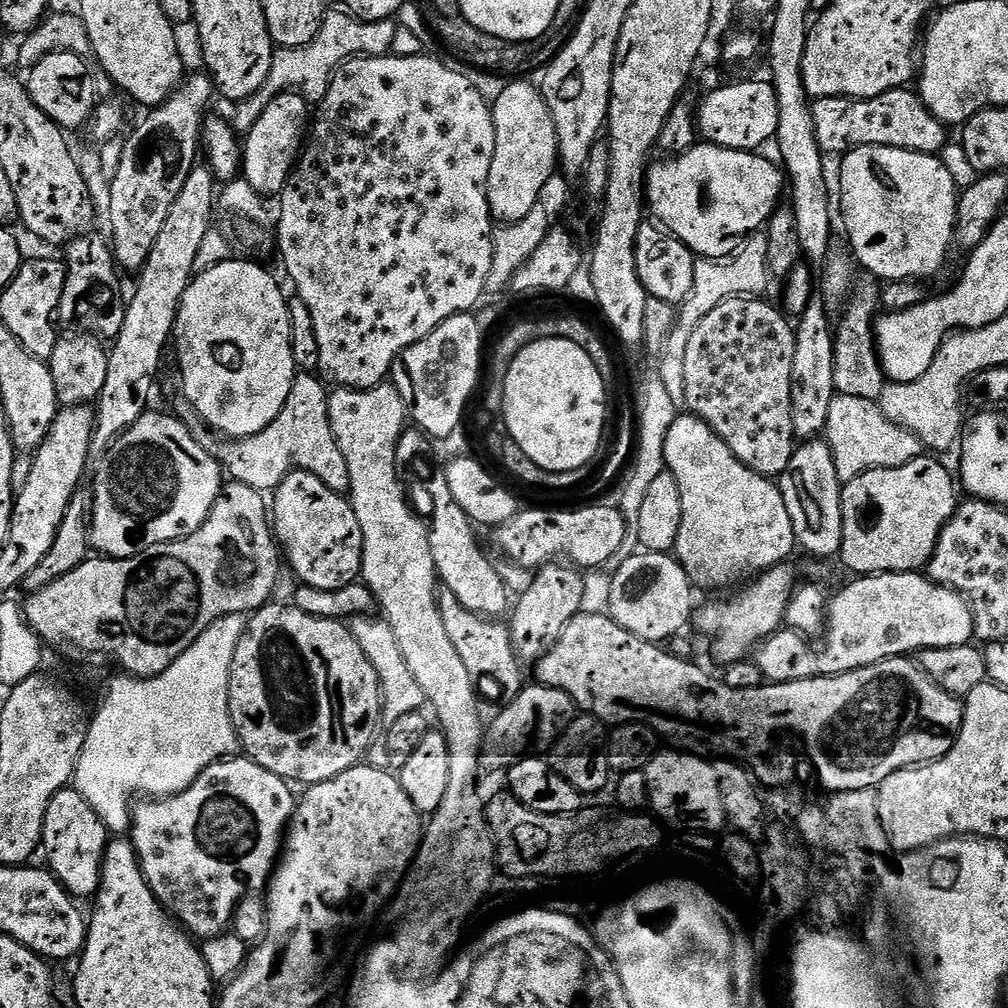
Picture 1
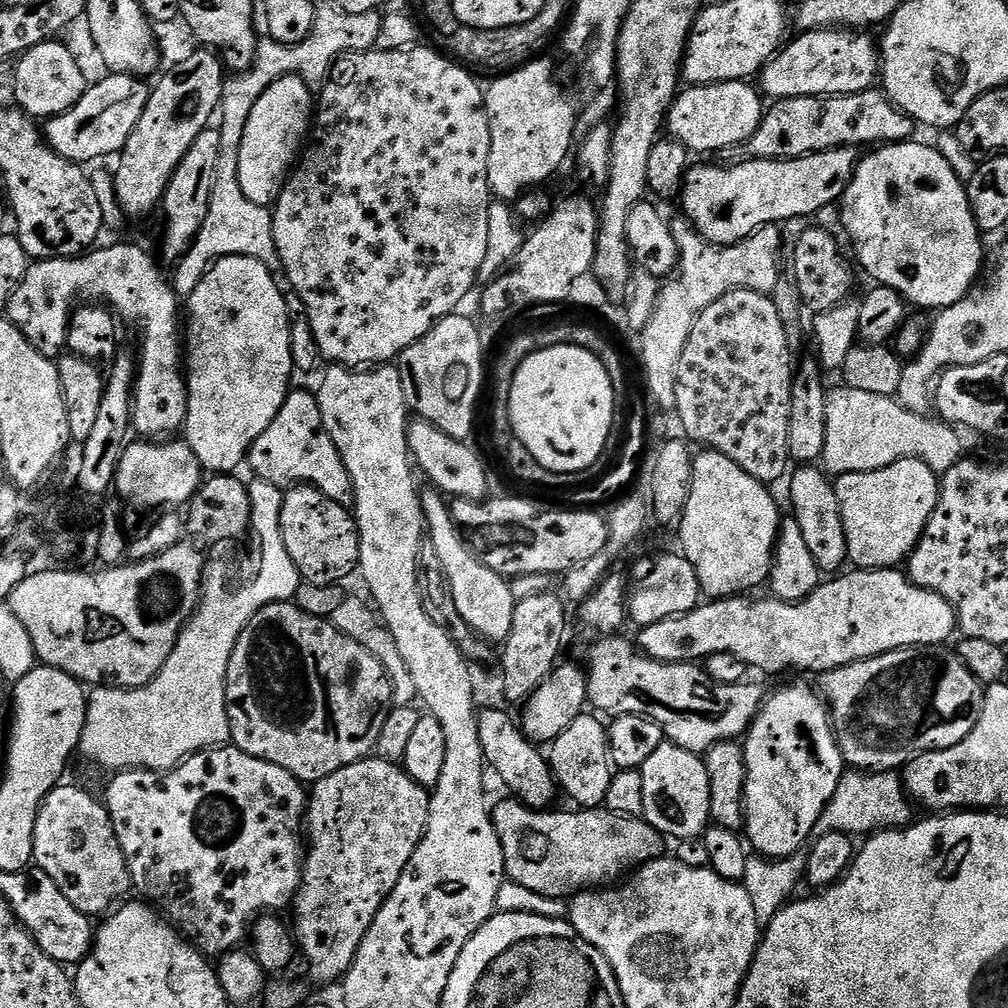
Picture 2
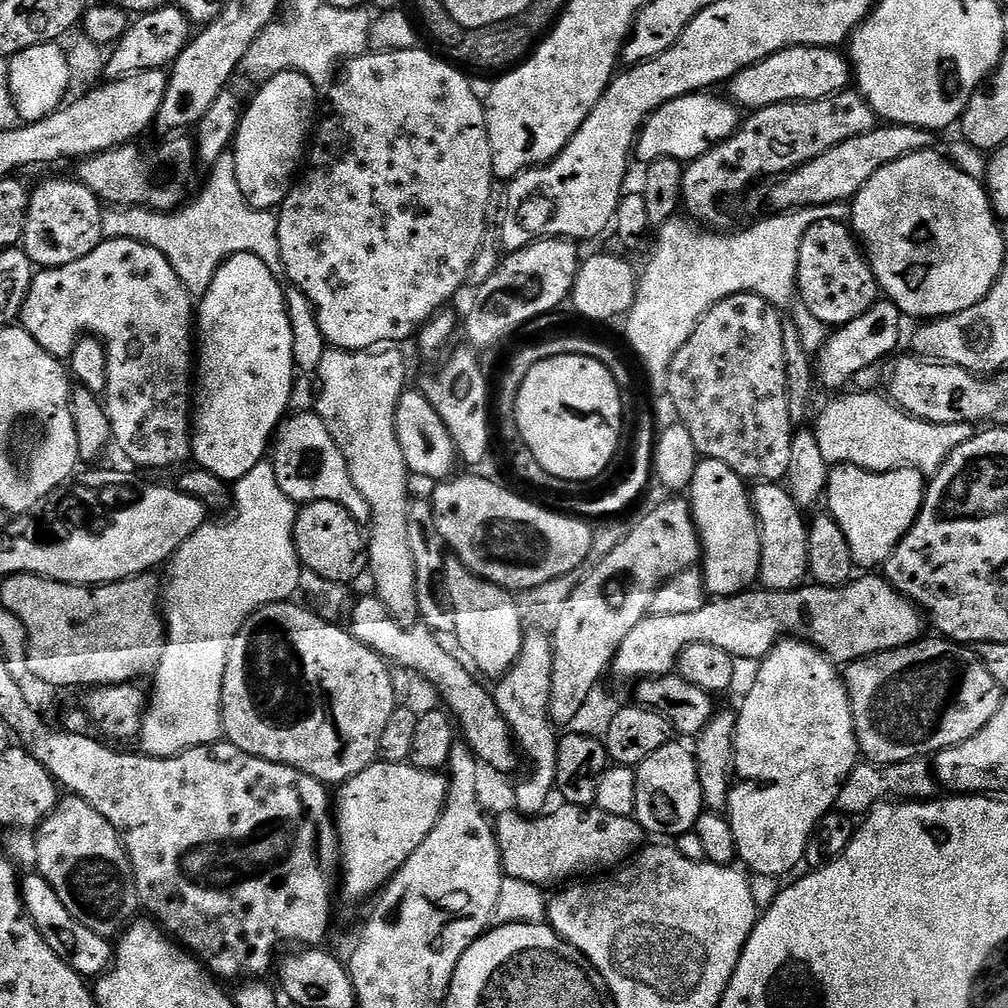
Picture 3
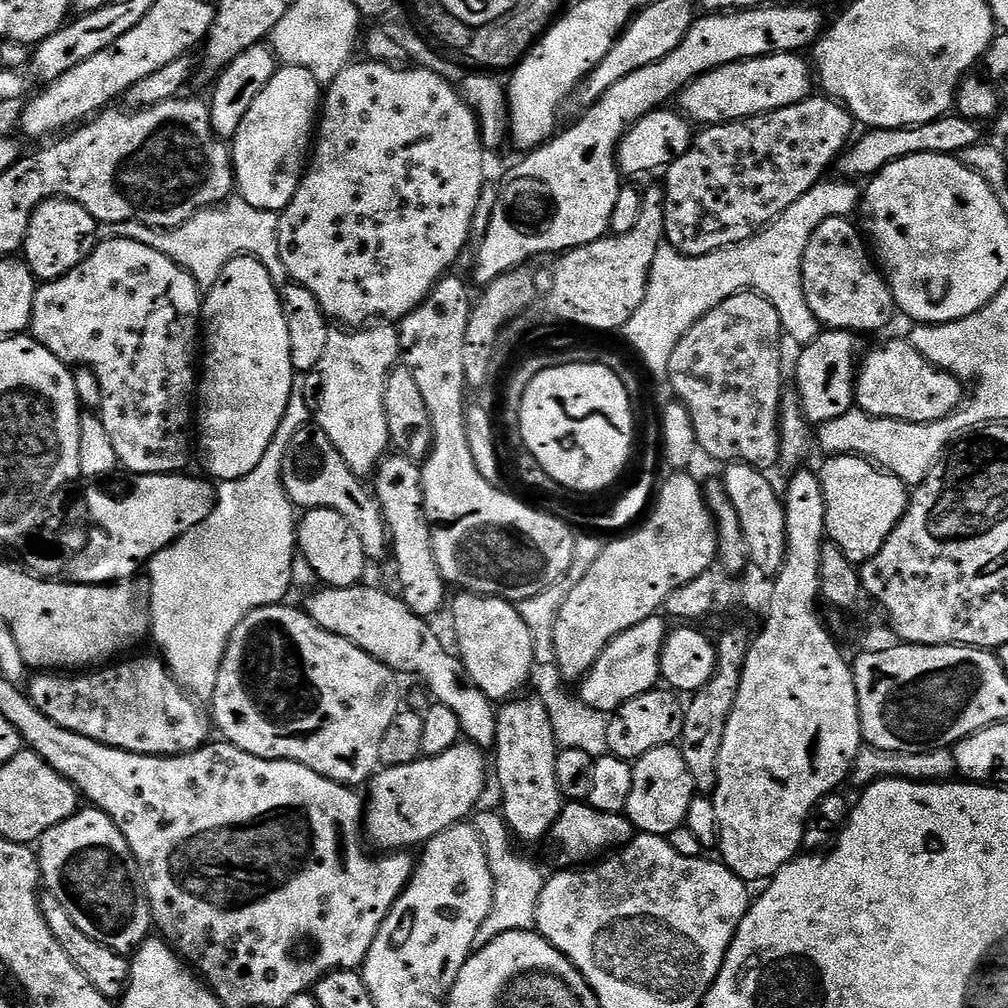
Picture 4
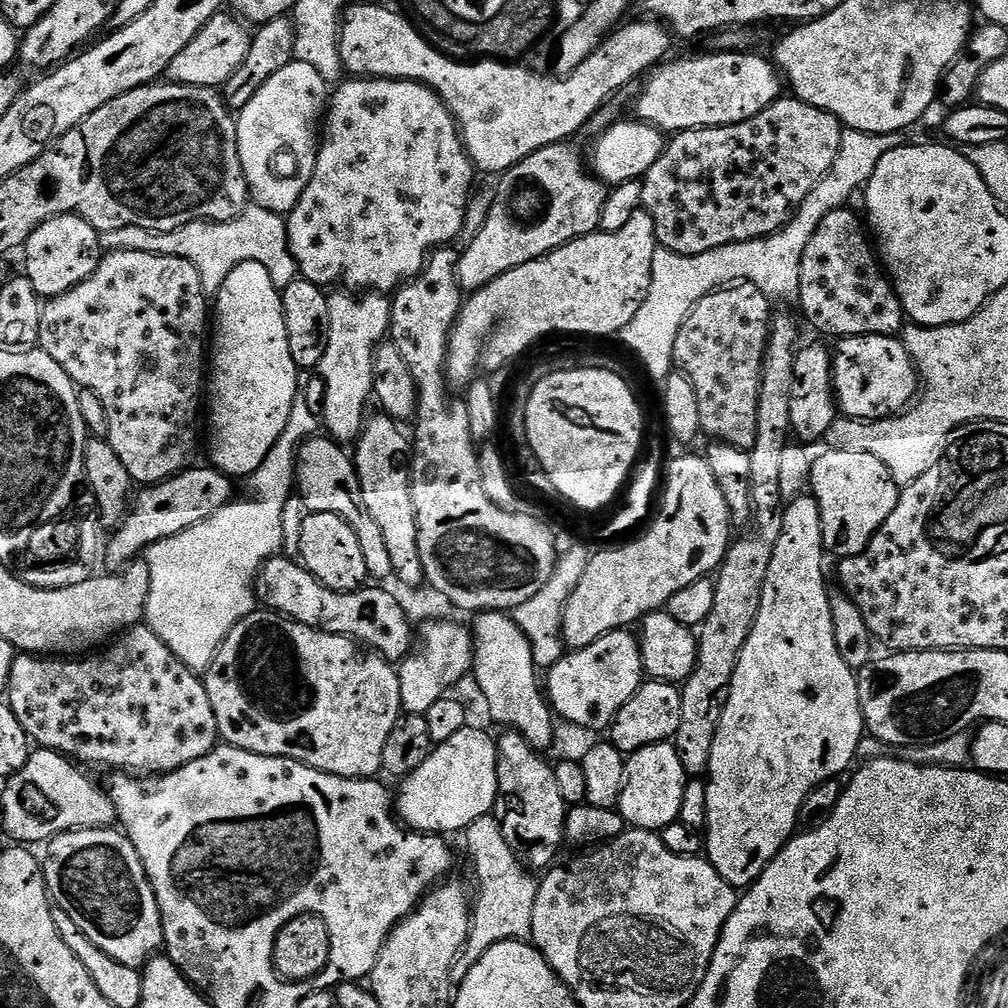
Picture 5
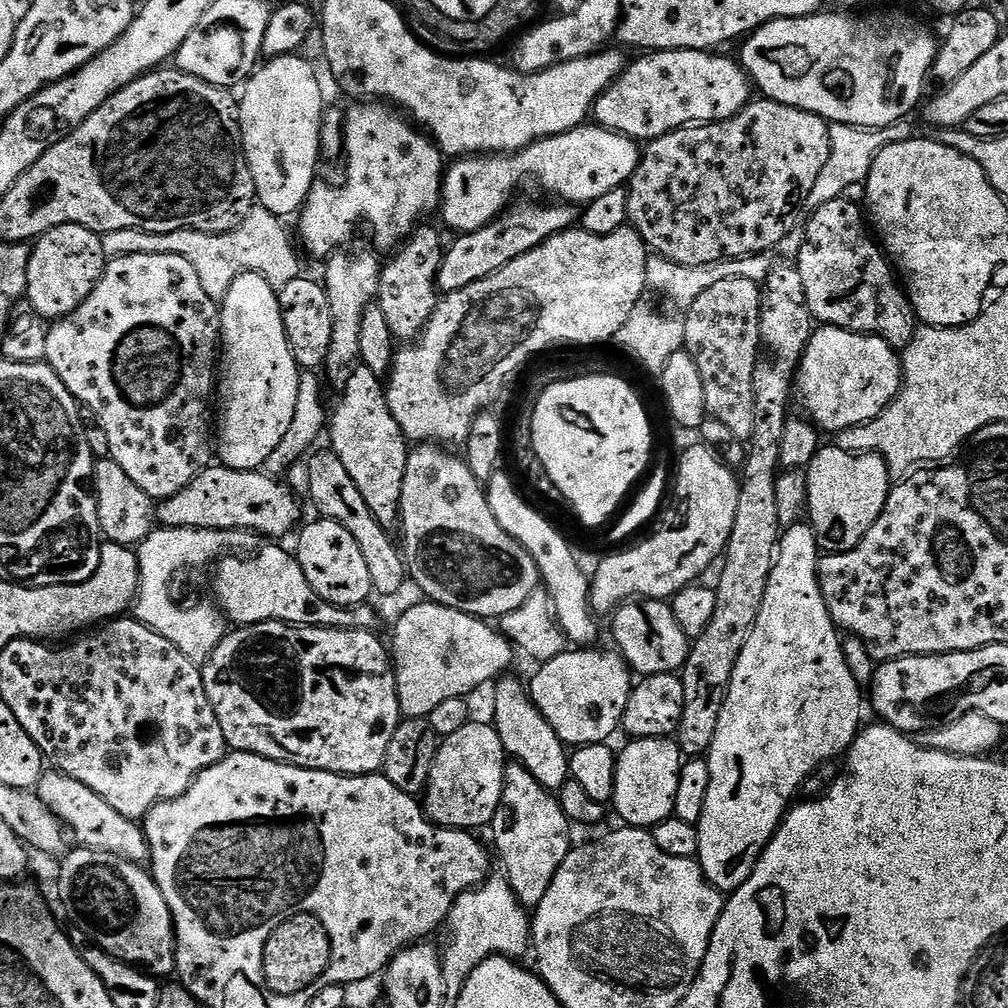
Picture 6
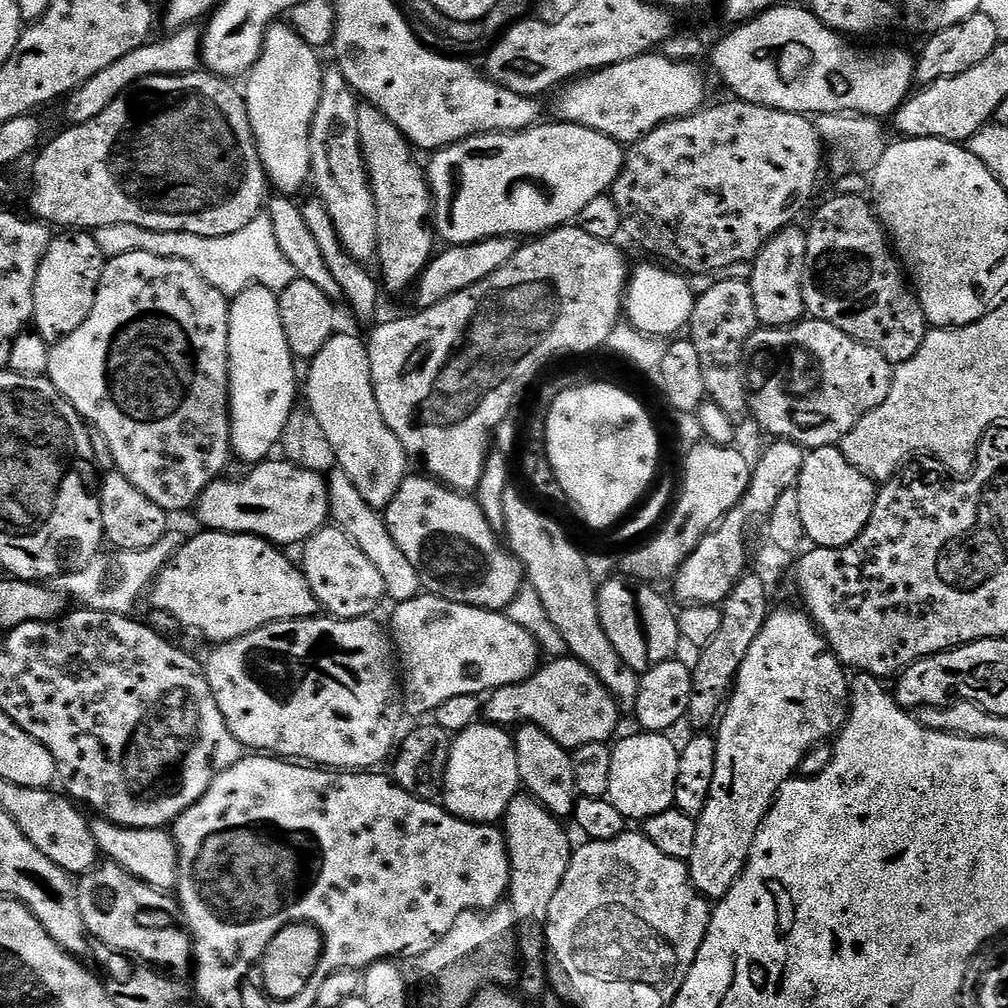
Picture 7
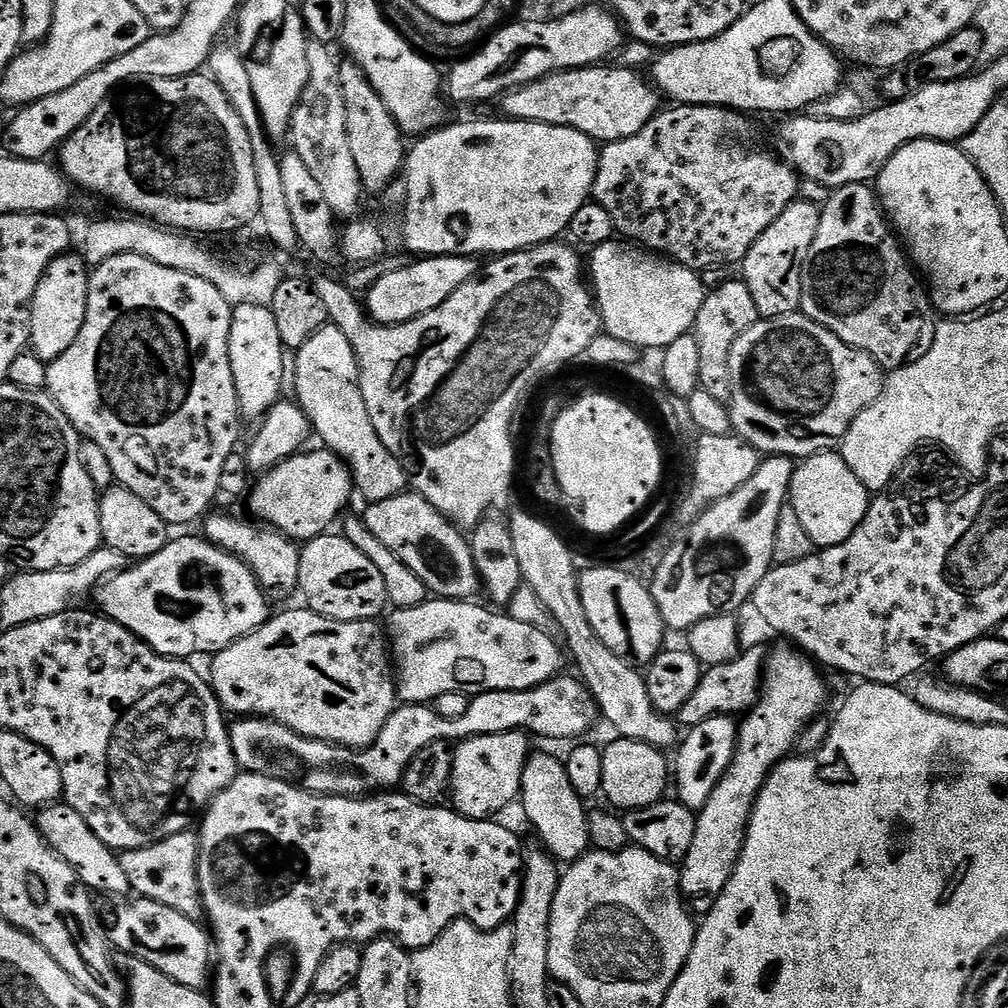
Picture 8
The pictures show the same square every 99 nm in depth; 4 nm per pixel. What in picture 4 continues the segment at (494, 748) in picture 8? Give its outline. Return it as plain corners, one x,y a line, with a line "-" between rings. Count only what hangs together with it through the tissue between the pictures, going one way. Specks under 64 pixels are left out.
471,742
456,744
446,754
424,756
410,762
406,766
393,768
381,767
367,785
366,815
362,824
366,836
380,847
380,850
412,850
412,847
423,846
433,840
442,830
453,828
454,825
467,821
477,811
476,803
484,792
484,779
489,779
490,768
484,765
485,753

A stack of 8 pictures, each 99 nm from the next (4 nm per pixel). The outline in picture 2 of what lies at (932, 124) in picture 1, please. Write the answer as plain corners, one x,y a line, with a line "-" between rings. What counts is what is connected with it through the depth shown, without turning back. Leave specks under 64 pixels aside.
875,87
867,88
864,92
846,94
845,96
793,96
791,100
775,101
775,103
765,111
762,122
758,126
758,130
748,140
746,151
748,151
747,155
749,157
757,160
798,160
801,156
808,156
811,152
832,152
835,148
854,148
860,150
863,149
863,144
872,144
868,146
902,144
913,139
912,128
914,129
914,121
912,121
901,108
896,107
896,105
884,95
883,91
877,90

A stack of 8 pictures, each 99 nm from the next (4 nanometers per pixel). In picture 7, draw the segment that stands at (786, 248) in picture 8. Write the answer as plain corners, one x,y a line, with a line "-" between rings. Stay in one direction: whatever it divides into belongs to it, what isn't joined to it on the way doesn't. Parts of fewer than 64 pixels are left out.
786,227
751,261
750,283
754,294
754,310
758,310
760,324
765,328
786,328
805,319
802,282
807,241
808,233
803,227

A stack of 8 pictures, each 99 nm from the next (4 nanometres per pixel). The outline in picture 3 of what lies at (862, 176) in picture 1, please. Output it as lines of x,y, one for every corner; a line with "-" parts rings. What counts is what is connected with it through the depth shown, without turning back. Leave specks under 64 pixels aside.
936,150
915,152
909,156
898,158
898,162
890,162
886,166
882,166
882,170
878,170
878,174
874,174
874,178
870,178
870,182
866,182
866,186
862,186
862,190
850,204
850,227
858,237
863,251
867,255
872,273
876,275
876,281
880,283
883,295
887,299
893,300
905,317
939,318
953,316
962,310
970,310
970,306
982,302
982,298
986,298
986,294
994,286
997,278
1000,277
1002,266
1006,263
1004,232
1000,229
1002,224
997,217
996,211
992,209
987,188
984,187
980,180
970,178
970,174
958,170
947,155
939,156
938,153
939,151

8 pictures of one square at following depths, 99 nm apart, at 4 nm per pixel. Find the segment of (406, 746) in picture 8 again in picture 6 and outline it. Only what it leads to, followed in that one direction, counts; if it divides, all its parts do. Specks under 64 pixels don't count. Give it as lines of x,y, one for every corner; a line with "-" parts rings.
565,650
562,654
558,654
558,658
553,660
543,661
539,665
540,668
536,672
536,677
532,680
532,688
530,684
530,695
532,701
536,703
536,709
541,712
544,717
550,722
550,726
554,726
554,730
558,734
558,738
565,744
565,746
579,746
581,744
603,744
611,741
611,736
615,734
616,728
618,729
624,722
624,711
628,705
628,699
632,693
634,687
634,673
631,668
628,667
627,660
620,655
619,651
611,650
612,652
592,652
596,650

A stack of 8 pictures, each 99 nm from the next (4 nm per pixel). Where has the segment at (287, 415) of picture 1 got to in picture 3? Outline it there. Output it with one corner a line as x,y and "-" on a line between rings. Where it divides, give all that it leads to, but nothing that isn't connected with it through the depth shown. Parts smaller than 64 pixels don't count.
300,410
292,415
276,429
270,448
270,463
274,466
274,478
282,494
297,506
334,502
345,508
361,526
367,525
372,518
370,506
366,506
366,498
358,494
358,486
354,486
354,478
350,478
346,458
342,458
338,442
330,438
326,422
322,422
322,418
312,410

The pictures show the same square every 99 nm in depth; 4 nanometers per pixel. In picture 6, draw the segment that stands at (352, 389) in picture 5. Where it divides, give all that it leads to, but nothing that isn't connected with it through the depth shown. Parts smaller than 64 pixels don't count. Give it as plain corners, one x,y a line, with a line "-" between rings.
364,248
361,252
334,252
327,257
325,263
328,265
324,268
322,283
330,298
330,312
334,314
334,338
330,338
330,354
326,365
326,372
332,376
339,372
347,373
360,358
358,338
362,335
362,314
366,314
378,294
382,267
381,257
369,248

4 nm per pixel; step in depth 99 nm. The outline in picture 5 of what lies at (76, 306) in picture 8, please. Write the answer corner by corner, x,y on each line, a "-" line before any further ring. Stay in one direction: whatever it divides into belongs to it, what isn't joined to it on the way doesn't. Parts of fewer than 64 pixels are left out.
75,214
55,216
42,222
42,226
38,226
34,234
30,234
22,249
22,255
24,255
23,275
27,276
36,293
41,298
61,296
74,286
86,282
86,278
90,278
94,270
98,270
102,255
100,233
94,226
90,226
90,222

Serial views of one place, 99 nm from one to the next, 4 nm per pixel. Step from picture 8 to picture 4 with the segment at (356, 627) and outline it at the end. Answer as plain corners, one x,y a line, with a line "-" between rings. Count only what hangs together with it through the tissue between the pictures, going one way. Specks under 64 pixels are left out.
278,603
270,604
267,608
256,608
234,630
234,634
228,643
228,649
225,650
220,663
218,682
214,686
210,697
210,703
212,703
212,708
210,707
211,723
214,725
215,731
217,728
224,735
221,737
227,743
232,744
238,750
246,750
246,754
254,754
258,758
266,758
267,760
298,762
302,766
306,766
339,784
349,786
367,785
381,767
378,749
382,737
386,734
386,729
390,727
390,722
394,722
394,718
402,710
400,688
396,685
397,673
393,672
391,668
387,668
381,660
375,660
370,654
366,654
361,648
354,646
354,642
350,642
346,638
338,638
338,634
330,634
330,630
319,628
308,617
307,612
299,607
296,607
297,609
284,607
283,603

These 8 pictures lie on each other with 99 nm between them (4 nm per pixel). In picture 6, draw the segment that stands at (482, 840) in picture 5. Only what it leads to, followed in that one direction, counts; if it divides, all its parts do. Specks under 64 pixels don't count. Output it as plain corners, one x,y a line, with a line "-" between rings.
489,878
479,888
464,892
452,908
451,924
456,937
452,940
448,952
456,960
479,962
492,956
520,958
530,948
530,916
525,905
514,894
507,879

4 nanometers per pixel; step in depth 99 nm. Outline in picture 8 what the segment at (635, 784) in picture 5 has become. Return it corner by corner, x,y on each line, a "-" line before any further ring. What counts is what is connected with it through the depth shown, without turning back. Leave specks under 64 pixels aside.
612,738
608,745
603,745
602,751
602,792
605,797
608,795
613,809
645,808
665,799
667,792
664,791
670,788
670,760
661,749
646,742

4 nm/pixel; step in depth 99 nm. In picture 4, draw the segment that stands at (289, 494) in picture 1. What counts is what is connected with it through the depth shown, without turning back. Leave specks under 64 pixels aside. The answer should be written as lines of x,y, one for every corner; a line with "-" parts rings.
309,508
299,517
296,529
299,555
314,566
320,584
330,588
349,588
365,579
364,571
370,567
366,550
362,550
362,538
338,510

